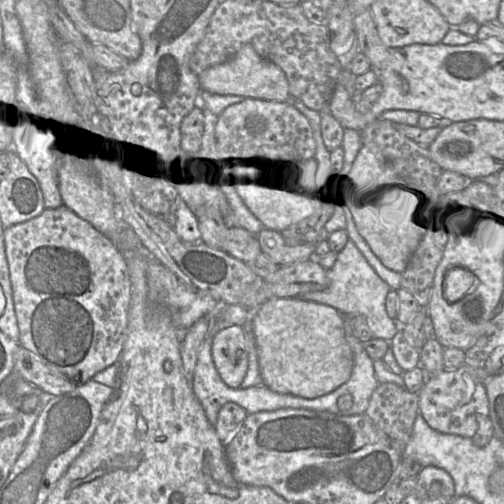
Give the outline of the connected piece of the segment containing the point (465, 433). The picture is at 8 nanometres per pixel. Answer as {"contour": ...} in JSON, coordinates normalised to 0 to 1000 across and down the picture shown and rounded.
{"contour":[[[921,722],[903,734],[881,732],[849,746],[829,780],[831,815],[849,843],[875,859],[937,869],[954,837],[970,829],[970,800],[960,758],[940,750]]]}

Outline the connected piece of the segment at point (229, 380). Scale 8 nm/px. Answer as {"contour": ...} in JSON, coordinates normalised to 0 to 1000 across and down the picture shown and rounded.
{"contour":[[[460,645],[429,659],[419,700],[440,756],[458,770],[476,770],[492,730],[492,698],[480,647]]]}

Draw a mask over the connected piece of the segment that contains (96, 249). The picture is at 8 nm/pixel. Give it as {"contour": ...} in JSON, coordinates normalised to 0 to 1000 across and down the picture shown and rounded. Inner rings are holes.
{"contour":[[[125,405],[109,415],[89,413],[75,429],[12,452],[8,456],[8,486],[38,653],[40,687],[71,702],[103,736],[119,740],[153,764],[183,754],[190,740],[232,718],[244,692],[254,647],[260,560],[250,518],[220,476]]]}

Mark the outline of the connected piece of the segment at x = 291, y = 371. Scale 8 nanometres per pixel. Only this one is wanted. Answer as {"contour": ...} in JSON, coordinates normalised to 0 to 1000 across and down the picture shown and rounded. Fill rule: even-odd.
{"contour":[[[597,589],[540,591],[510,613],[496,613],[520,762],[558,782],[627,790],[690,756],[702,726],[700,698],[685,673],[683,629],[663,609]]]}

